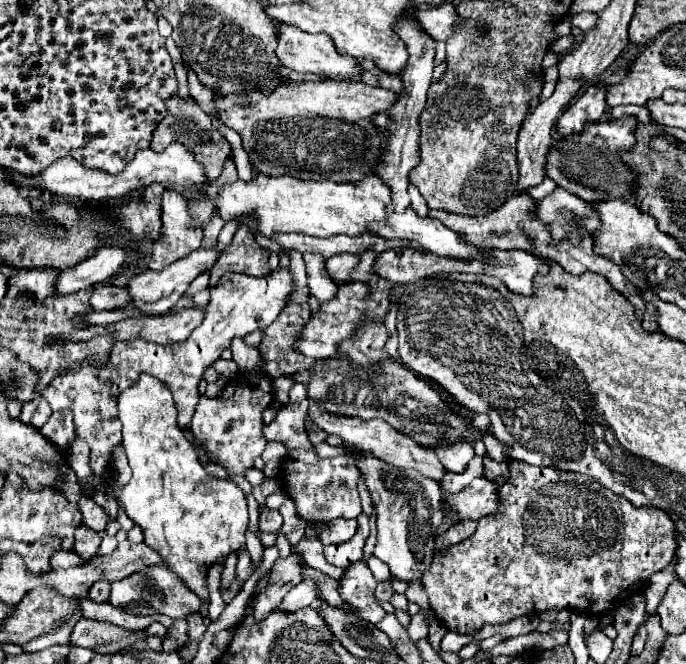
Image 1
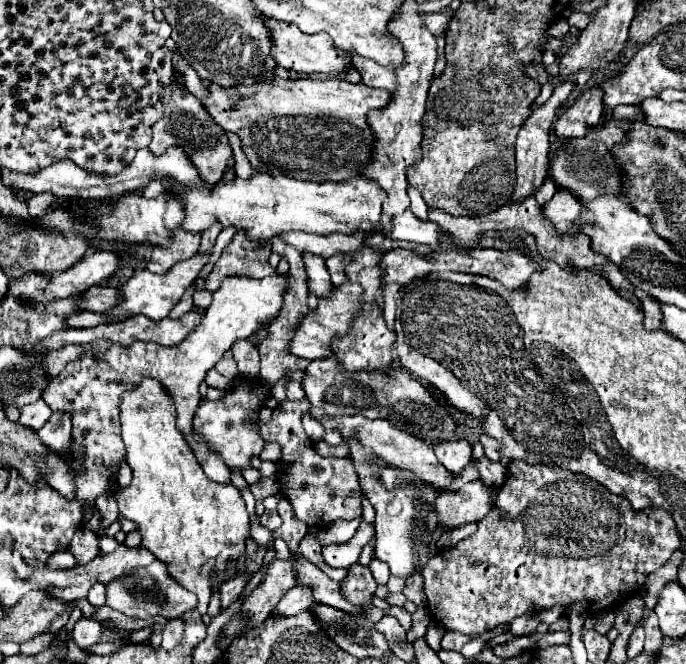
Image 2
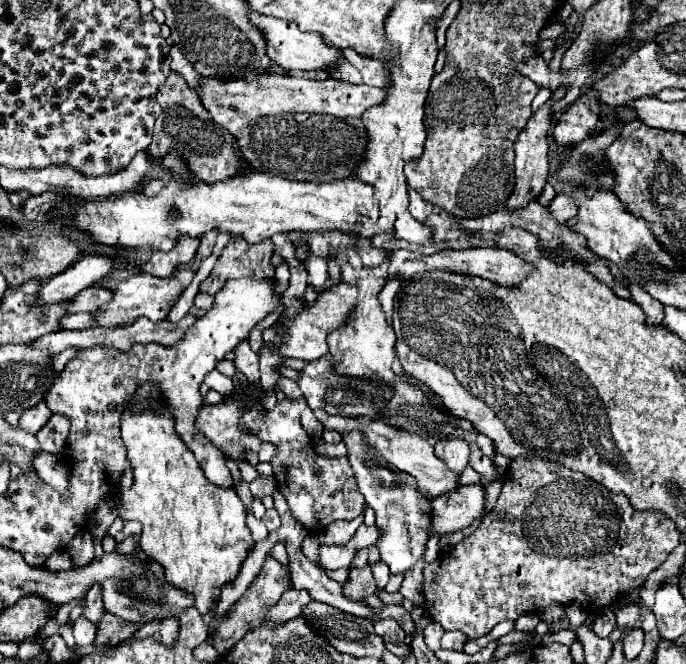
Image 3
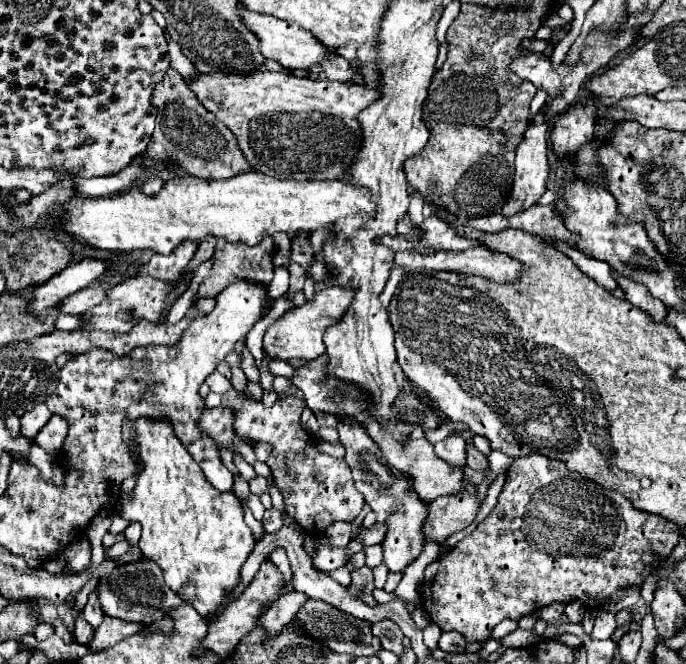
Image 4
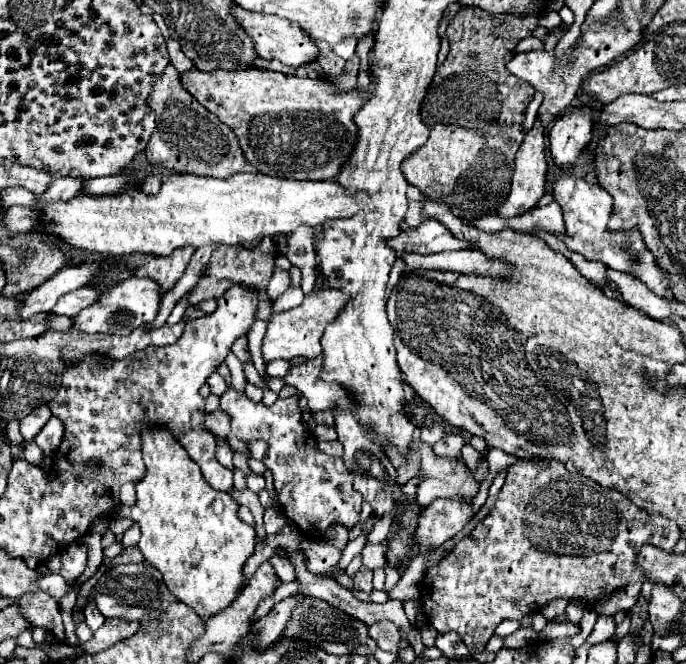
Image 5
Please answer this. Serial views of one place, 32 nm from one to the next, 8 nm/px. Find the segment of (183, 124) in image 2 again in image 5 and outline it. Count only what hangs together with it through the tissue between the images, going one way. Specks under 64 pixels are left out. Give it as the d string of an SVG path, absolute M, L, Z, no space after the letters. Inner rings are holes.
M168 64L168 68L164 68L160 74L160 80L156 80L152 94L148 96L148 108L152 108L156 114L156 128L144 150L150 164L164 166L166 170L174 172L214 178L226 178L236 172L256 172L256 168L244 158L236 134L224 126L224 122L212 116L212 112L204 110L202 104L182 88L178 70L172 64Z

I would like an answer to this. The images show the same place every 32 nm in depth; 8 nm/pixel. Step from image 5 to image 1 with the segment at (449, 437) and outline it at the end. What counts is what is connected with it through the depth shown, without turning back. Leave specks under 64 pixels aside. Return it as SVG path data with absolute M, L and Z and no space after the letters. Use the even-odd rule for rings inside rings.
M470 442L444 444L436 448L436 456L448 472L464 472L466 464L474 458L474 448Z

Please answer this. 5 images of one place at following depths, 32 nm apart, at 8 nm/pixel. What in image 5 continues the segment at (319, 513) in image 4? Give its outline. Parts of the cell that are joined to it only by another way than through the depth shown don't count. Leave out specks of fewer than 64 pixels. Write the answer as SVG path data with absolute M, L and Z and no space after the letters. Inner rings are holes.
M228 388L222 398L220 398L220 410L228 412L230 416L230 426L236 438L248 442L248 440L264 440L268 444L266 456L264 456L264 464L270 468L270 472L274 474L274 490L280 502L280 508L284 512L284 516L294 522L300 532L308 538L318 538L324 536L324 532L330 526L344 526L348 530L352 530L354 526L360 524L360 506L362 506L362 496L352 488L352 472L344 466L342 458L334 458L328 454L322 454L320 450L316 450L316 440L313 436L304 438L304 434L310 434L306 430L306 426L302 424L302 412L298 408L298 398L290 396L290 398L278 398L272 406L264 406L262 402L252 402L244 392L238 392L234 388Z

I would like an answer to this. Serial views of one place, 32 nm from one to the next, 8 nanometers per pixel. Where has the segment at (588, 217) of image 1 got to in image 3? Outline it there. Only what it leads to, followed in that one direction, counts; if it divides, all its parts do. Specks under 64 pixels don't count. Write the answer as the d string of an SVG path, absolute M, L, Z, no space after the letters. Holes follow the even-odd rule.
M560 194L560 196L556 196L556 198L552 200L552 204L550 204L550 214L564 226L566 220L570 220L570 218L576 216L576 206L572 204L572 200L570 200L568 196Z

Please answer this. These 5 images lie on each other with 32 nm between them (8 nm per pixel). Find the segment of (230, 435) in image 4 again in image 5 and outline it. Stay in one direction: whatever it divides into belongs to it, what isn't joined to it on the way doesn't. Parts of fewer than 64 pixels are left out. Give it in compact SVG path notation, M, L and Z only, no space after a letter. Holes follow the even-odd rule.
M216 410L214 414L206 414L204 424L208 426L208 430L212 430L212 434L218 438L218 430L230 430L230 420L228 414L224 414L222 410Z

